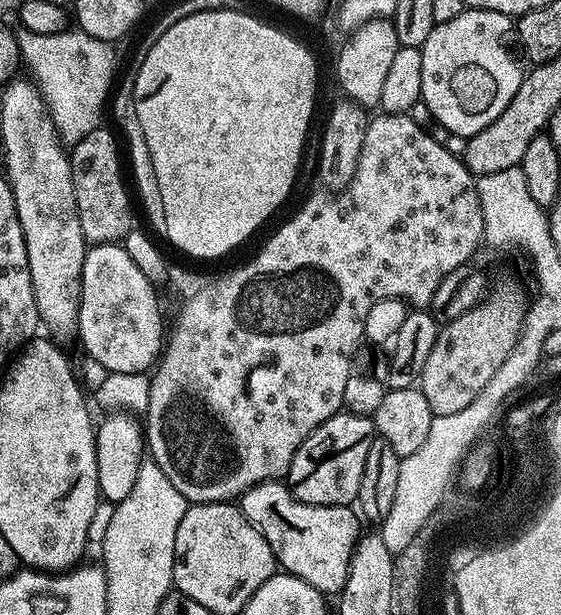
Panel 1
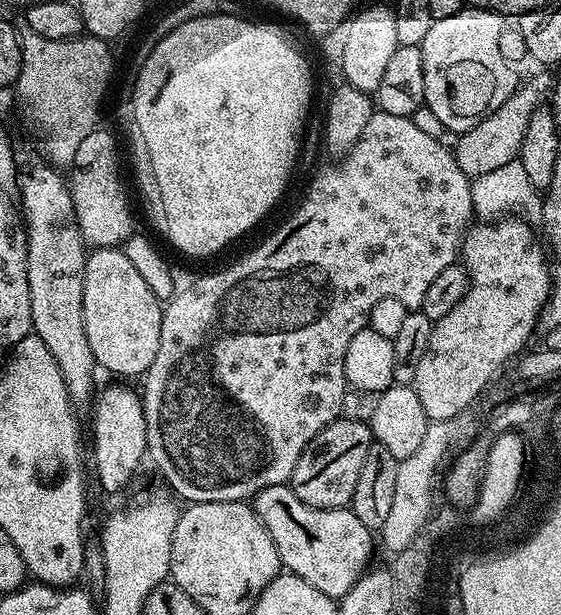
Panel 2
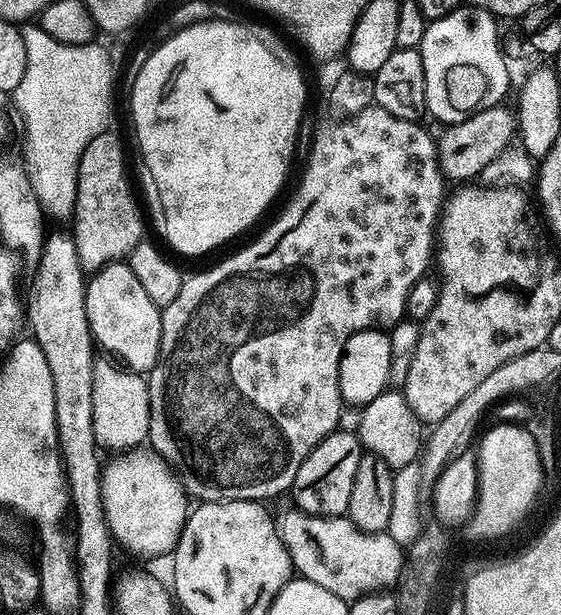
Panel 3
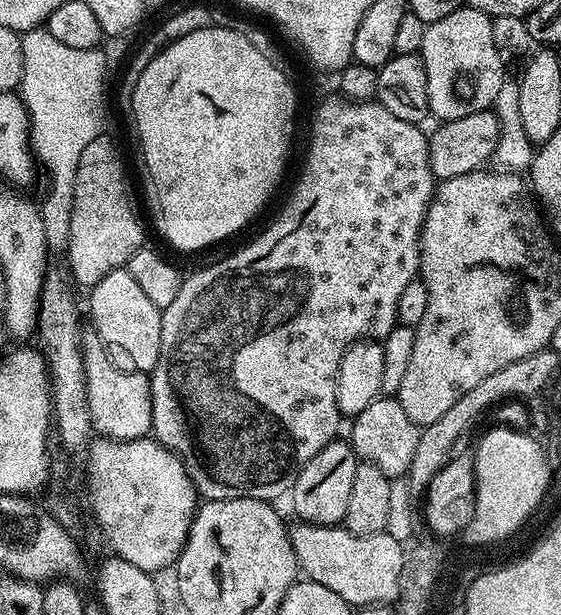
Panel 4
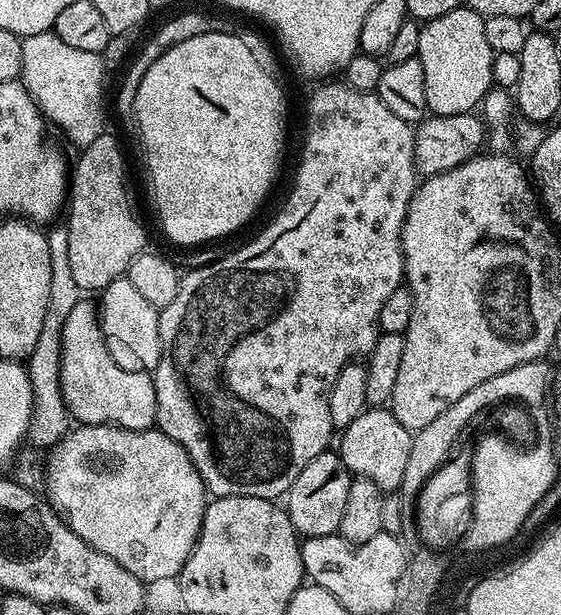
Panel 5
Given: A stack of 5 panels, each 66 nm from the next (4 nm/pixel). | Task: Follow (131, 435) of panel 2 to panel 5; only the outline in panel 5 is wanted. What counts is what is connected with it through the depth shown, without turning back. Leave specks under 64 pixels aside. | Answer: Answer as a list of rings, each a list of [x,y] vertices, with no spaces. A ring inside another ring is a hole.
[[[82,298],[62,330],[60,389],[71,419],[80,424],[117,424],[141,432],[156,422],[156,382],[149,373],[126,370],[112,357],[100,329],[100,314],[91,299]]]

